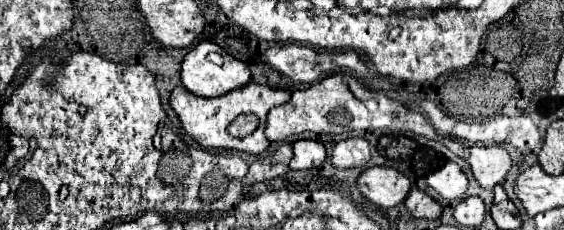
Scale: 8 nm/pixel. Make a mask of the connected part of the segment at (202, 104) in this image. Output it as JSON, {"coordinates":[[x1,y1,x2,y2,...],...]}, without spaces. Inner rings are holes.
{"coordinates":[[250,82,242,88,236,88,228,94,222,94,222,96,216,96,216,98,200,98,200,96,194,96,192,92,184,90,184,86,176,86,172,90,172,96,170,96,170,104,172,108,176,110,184,130,194,138,198,140,204,148,224,148,224,150,240,150,240,152,248,152,248,154,262,154,270,142,264,134,264,128,266,128,266,114,270,112,270,108,278,106,278,104,286,104,290,100,290,92,288,90,282,90,282,88,270,88,270,86,262,86,262,84,256,84,256,82],[248,112,254,112,258,114,260,118,260,128,256,128,256,132,252,132,250,136,246,138,234,138,228,134,228,124,240,116,240,114,248,114]]}

